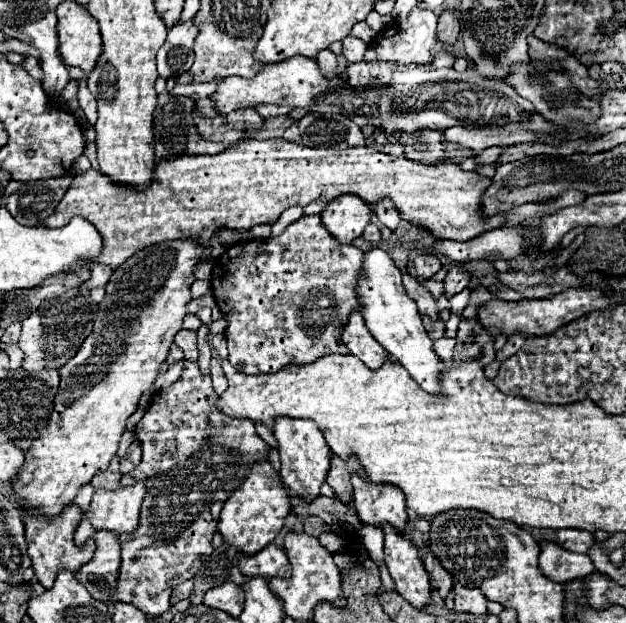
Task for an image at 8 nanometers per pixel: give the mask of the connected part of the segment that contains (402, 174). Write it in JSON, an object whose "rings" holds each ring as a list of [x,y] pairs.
{"rings":[[[249,139],[241,145],[229,147],[217,155],[183,155],[171,161],[159,161],[153,171],[153,179],[147,187],[137,189],[129,185],[115,185],[101,171],[89,169],[77,175],[59,201],[55,213],[45,219],[47,227],[63,227],[71,221],[71,217],[81,215],[91,221],[97,231],[105,239],[105,247],[101,255],[95,259],[97,263],[105,263],[109,267],[119,267],[137,251],[157,245],[163,241],[175,239],[191,239],[205,247],[205,259],[211,257],[211,237],[219,227],[247,231],[259,223],[273,223],[289,205],[309,205],[315,199],[333,201],[343,193],[359,195],[367,203],[375,203],[381,197],[391,197],[403,219],[409,223],[429,229],[439,239],[453,241],[469,241],[485,231],[507,225],[507,213],[499,213],[497,217],[481,217],[481,197],[485,189],[491,185],[489,177],[483,177],[475,171],[463,171],[455,161],[441,161],[441,165],[425,165],[419,161],[409,161],[407,157],[395,157],[383,151],[377,151],[373,145],[363,147],[347,147],[347,149],[319,149],[305,147],[301,143],[291,143],[285,139]]]}

